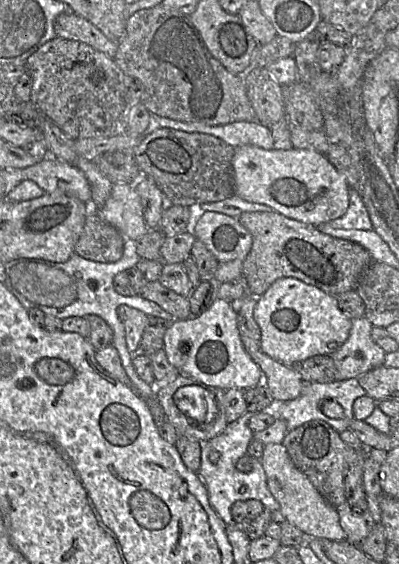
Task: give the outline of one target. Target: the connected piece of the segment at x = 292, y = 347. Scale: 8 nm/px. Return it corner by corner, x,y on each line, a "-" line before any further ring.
292,277
272,283
257,298
253,314
261,330
261,350
290,367
315,355
331,356
347,340
353,319
339,308
335,296

